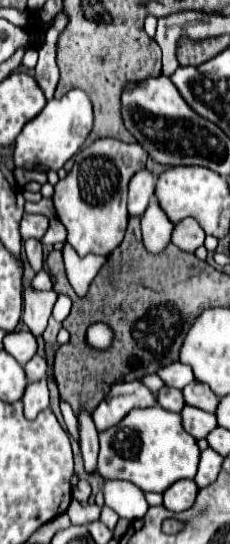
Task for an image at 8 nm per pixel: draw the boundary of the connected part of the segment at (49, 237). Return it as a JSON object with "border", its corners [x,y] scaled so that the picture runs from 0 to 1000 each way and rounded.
{"border":[[[252,401],[217,404],[217,419],[209,419],[200,434],[174,445],[183,449],[217,449],[217,452],[235,452],[243,445],[287,445],[287,419],[252,408]]]}

